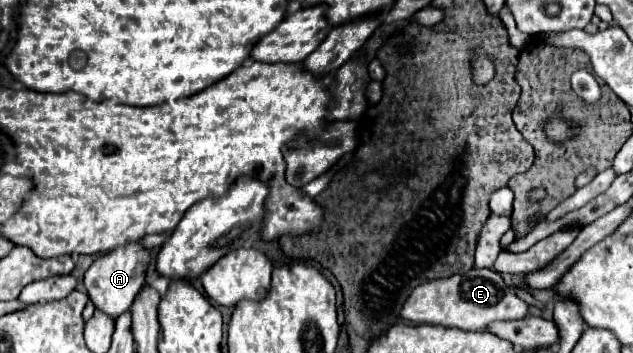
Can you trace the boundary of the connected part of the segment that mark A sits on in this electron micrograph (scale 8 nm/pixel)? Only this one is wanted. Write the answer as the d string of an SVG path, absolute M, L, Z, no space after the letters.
M142 240L126 242L124 246L118 246L112 252L100 256L84 274L84 286L94 306L108 312L110 318L118 318L122 312L126 312L144 284L144 276L150 260L152 260L150 250L142 246Z

